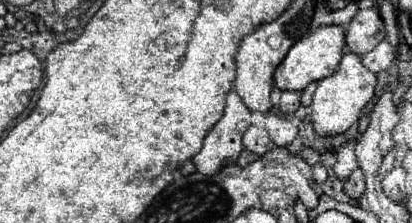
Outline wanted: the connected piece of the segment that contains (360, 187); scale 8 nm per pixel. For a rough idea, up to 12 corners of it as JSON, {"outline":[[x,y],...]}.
{"outline":[[357,167],[347,179],[343,191],[359,199],[365,191],[363,169]]}

